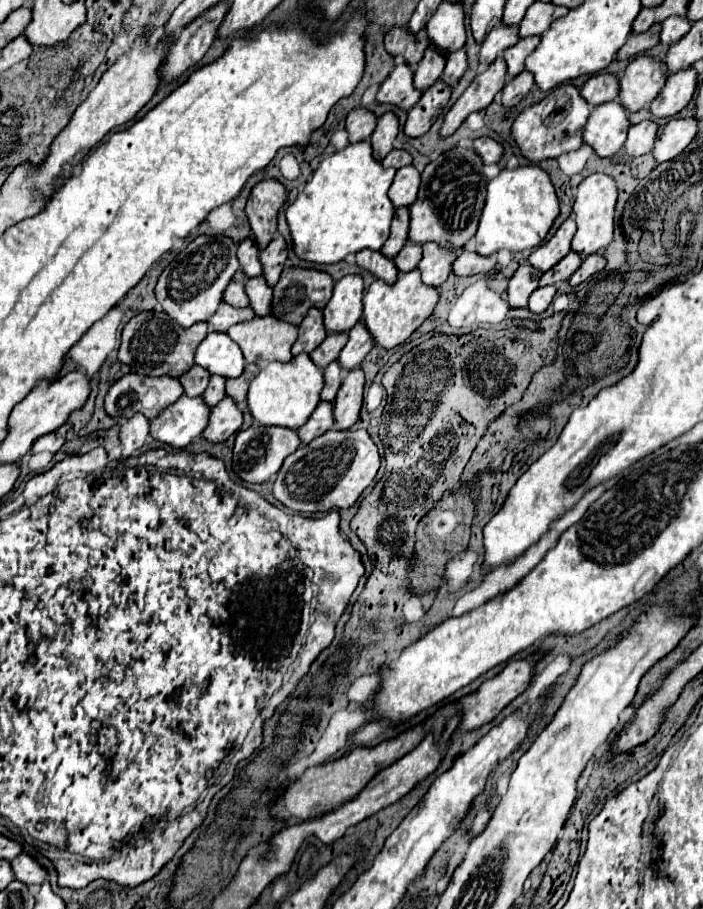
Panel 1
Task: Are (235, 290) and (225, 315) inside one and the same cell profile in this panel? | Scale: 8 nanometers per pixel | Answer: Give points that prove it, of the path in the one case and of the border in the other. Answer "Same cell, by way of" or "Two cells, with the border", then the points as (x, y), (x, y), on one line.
Two cells, with the border (223, 301), (225, 303), (231, 304), (233, 307), (238, 308), (245, 308), (249, 305)

